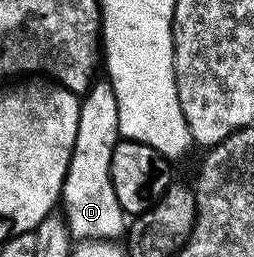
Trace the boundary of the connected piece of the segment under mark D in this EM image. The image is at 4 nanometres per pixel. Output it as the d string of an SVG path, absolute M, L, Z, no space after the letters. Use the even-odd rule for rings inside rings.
M97 79L80 103L78 135L61 193L60 205L73 240L117 240L125 234L126 214L118 203L109 173L112 153L119 140L118 99L114 99L114 87L107 79Z

